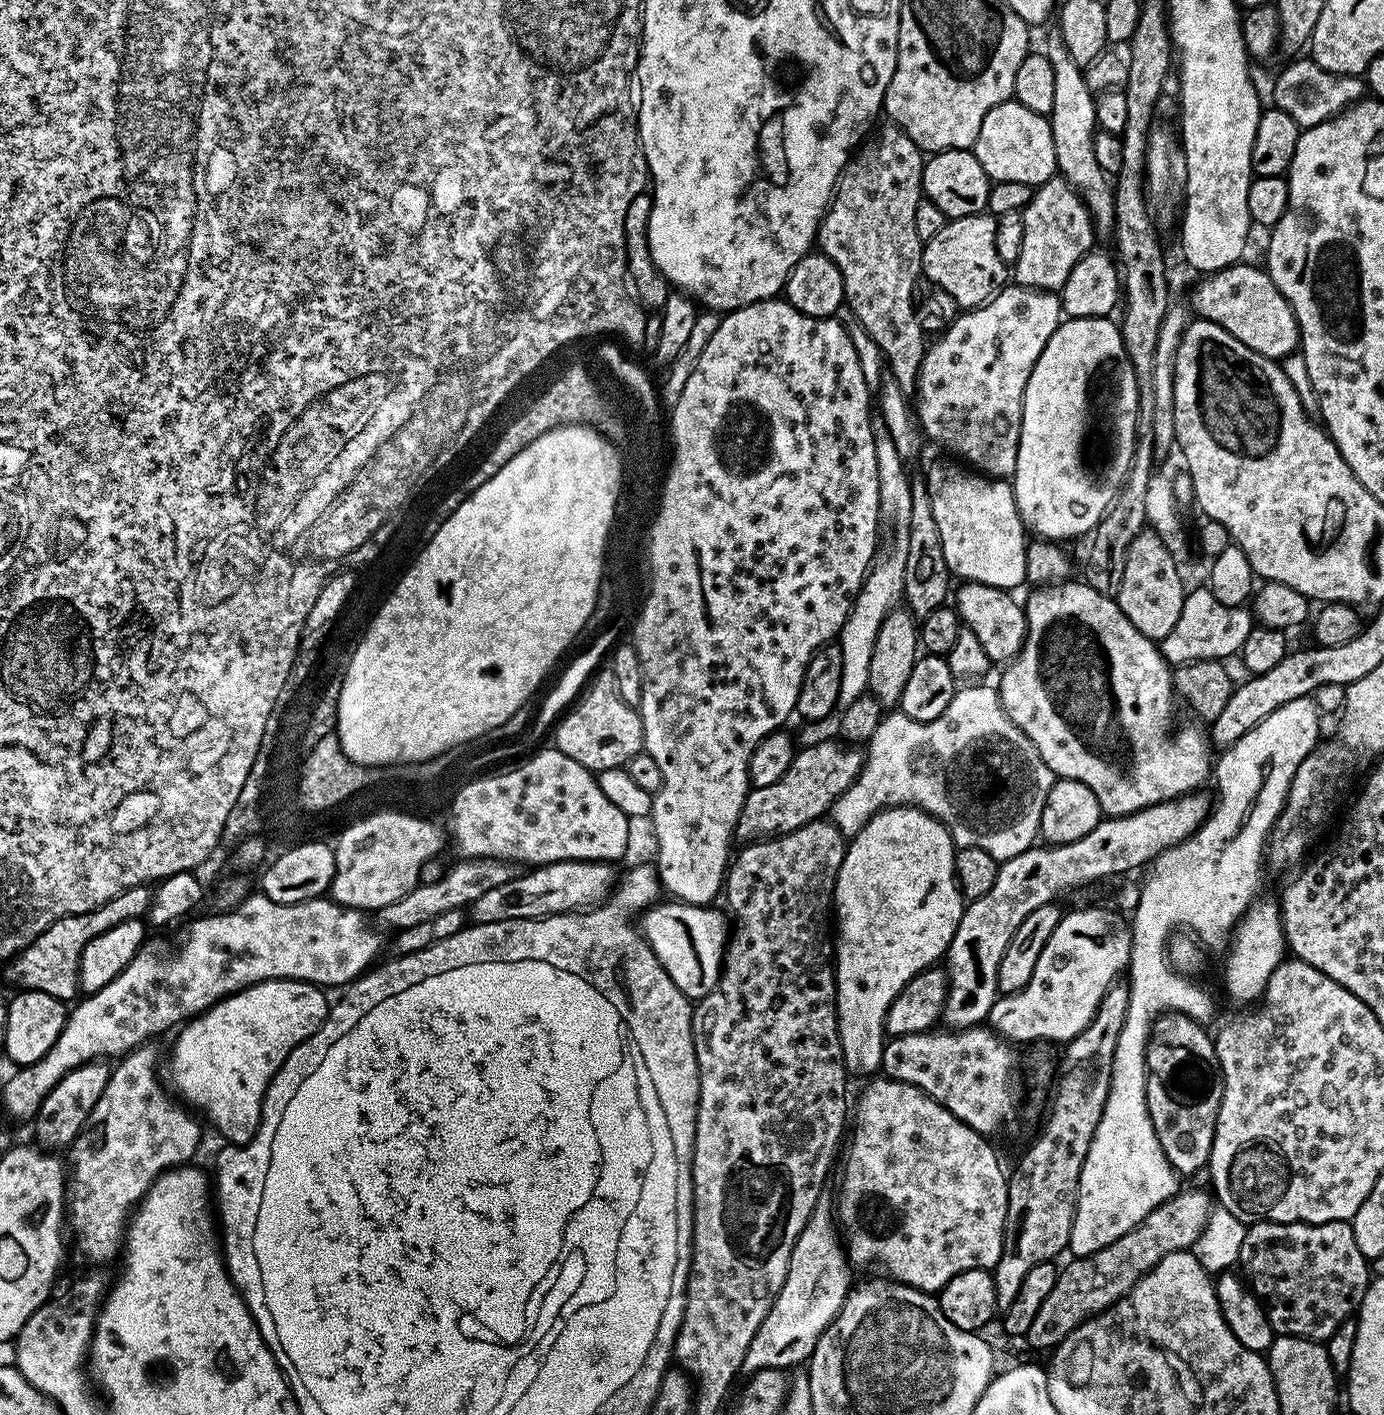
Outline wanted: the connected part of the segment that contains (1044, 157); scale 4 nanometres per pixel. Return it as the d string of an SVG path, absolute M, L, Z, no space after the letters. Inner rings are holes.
M1015 99L994 106L994 110L982 118L982 130L978 130L974 151L978 162L982 162L982 170L986 170L992 182L1001 180L1039 186L1058 172L1049 117L1026 110L1026 106L1017 104Z

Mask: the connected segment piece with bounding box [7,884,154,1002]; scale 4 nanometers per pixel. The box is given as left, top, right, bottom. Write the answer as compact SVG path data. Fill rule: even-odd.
M139 884L122 890L122 894L110 898L110 902L98 906L92 912L63 916L61 920L54 921L41 936L36 937L21 952L15 953L14 959L7 965L9 974L20 983L21 989L50 994L50 998L55 1000L75 1001L80 992L82 950L86 950L88 943L98 938L98 934L106 934L106 930L127 920L147 917L153 893L149 885Z

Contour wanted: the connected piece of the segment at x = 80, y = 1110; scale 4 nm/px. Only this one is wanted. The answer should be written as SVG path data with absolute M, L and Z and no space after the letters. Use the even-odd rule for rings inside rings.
M91 1060L89 1064L78 1066L74 1070L67 1072L46 1094L42 1106L37 1110L34 1117L36 1124L35 1143L44 1150L61 1150L67 1149L78 1138L82 1126L86 1126L86 1118L90 1110L98 1103L98 1098L102 1098L102 1090L106 1090L106 1082L110 1068L107 1063Z

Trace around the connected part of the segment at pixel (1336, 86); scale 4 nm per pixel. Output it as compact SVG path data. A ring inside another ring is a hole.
M1305 58L1296 60L1281 70L1280 77L1272 88L1271 103L1290 114L1290 118L1294 118L1294 122L1300 125L1301 129L1305 129L1337 116L1361 99L1365 92L1366 84L1361 77L1339 76L1337 72L1327 72L1322 70L1322 66L1318 66L1315 60Z

